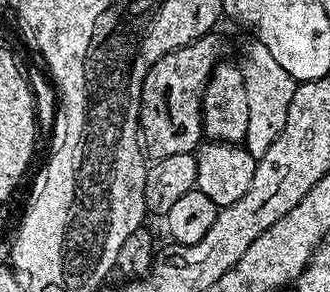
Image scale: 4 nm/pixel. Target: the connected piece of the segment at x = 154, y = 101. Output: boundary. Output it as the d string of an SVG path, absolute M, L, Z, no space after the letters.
M214 31L205 33L200 39L173 49L148 71L142 84L138 128L145 152L151 158L194 153L203 144L202 96L214 66L223 56L222 41L216 34Z

